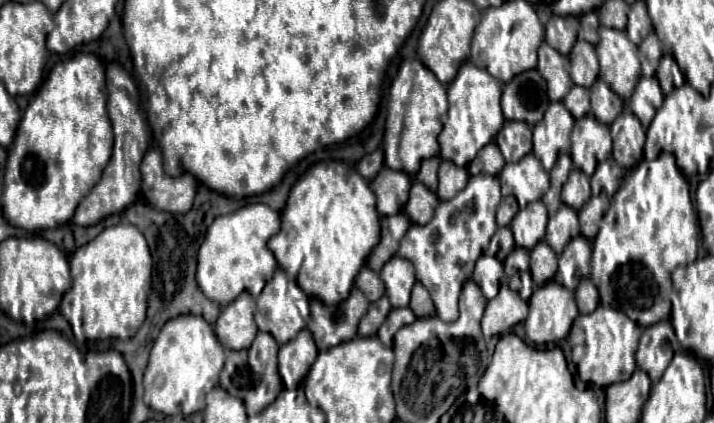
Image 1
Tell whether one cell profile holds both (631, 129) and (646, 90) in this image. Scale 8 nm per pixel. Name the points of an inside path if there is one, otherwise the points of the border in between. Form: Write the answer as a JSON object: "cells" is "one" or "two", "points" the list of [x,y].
{"cells":"two","points":[[627,107],[631,110],[631,113],[635,114],[635,117],[638,118],[640,124],[642,124],[642,126],[646,129]]}

